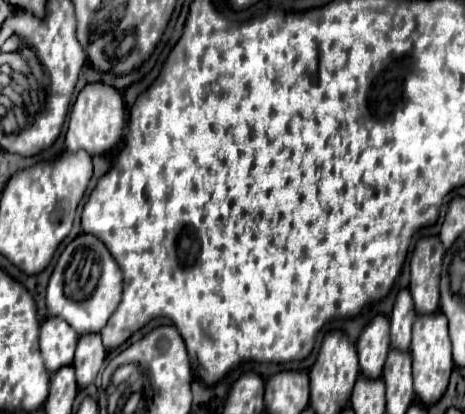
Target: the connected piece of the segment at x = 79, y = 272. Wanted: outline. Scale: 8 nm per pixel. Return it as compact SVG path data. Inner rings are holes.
M92 234L76 236L60 254L46 288L48 314L66 320L80 336L100 332L122 296L122 272L102 240Z

